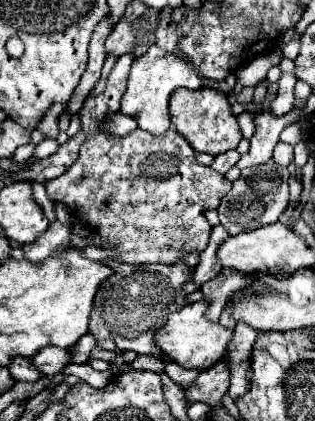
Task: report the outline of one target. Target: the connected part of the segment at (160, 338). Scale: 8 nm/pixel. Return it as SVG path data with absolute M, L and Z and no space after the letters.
M198 301L198 303L192 303L192 305L186 305L184 309L172 313L168 317L168 321L154 333L154 341L156 341L156 347L164 353L164 357L168 357L170 361L178 363L180 367L184 369L198 369L198 371L204 371L204 369L210 369L216 361L220 361L220 357L226 355L228 351L228 343L232 339L232 333L224 327L220 327L218 323L212 325L206 317L204 317L204 311L206 311L206 303L204 301Z

